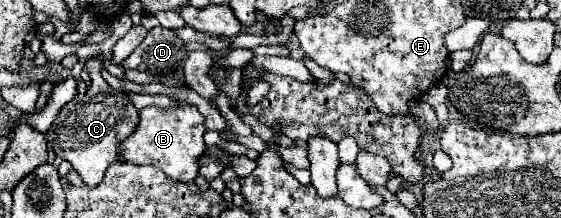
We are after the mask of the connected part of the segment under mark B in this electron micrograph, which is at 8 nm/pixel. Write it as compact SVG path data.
M177 100L177 104L179 106L167 110L159 106L143 108L139 112L141 122L137 130L121 142L119 160L133 164L149 164L163 170L169 178L177 182L193 182L199 176L199 158L207 148L203 142L203 134L207 130L205 118L195 106L183 100Z

